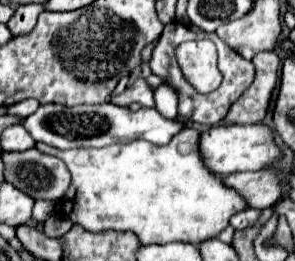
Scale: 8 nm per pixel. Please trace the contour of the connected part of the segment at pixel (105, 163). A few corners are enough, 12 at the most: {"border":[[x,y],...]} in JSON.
{"border":[[199,132],[57,150],[61,212],[141,244],[215,238],[247,206]]}

